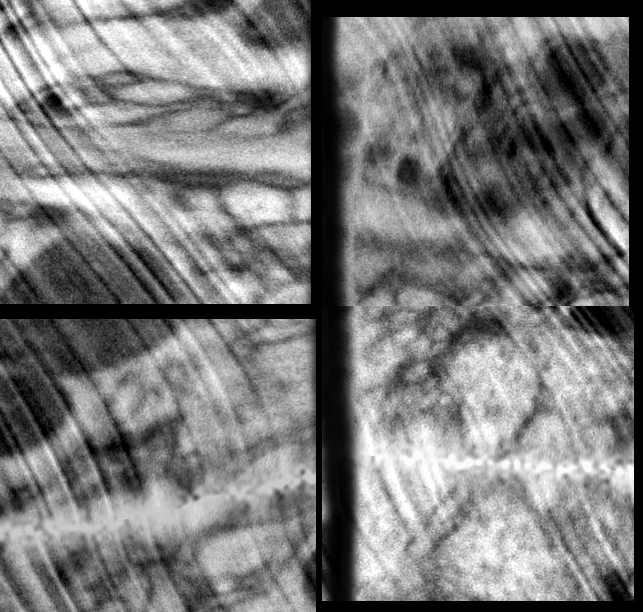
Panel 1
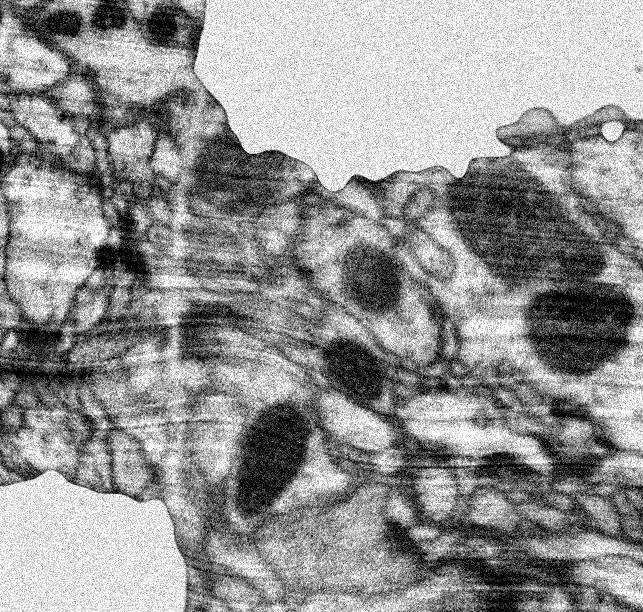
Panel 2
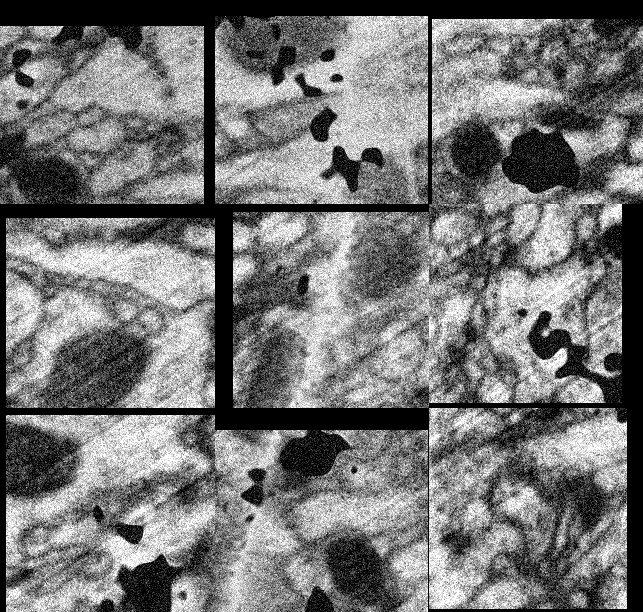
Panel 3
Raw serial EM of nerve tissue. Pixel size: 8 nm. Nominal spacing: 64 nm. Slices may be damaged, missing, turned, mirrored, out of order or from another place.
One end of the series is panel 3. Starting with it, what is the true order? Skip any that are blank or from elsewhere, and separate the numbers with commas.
3, 2, 1

